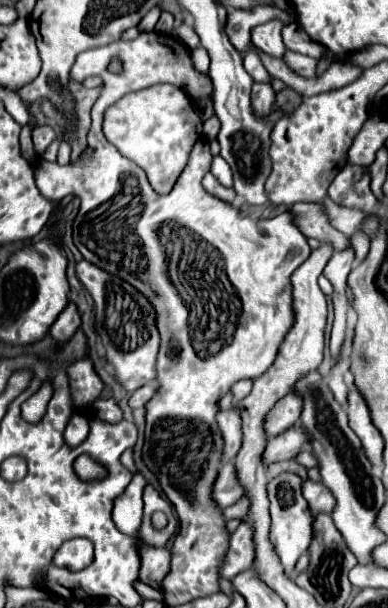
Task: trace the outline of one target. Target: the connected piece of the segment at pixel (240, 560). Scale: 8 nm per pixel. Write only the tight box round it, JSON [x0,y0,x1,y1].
[221,521,255,579]

